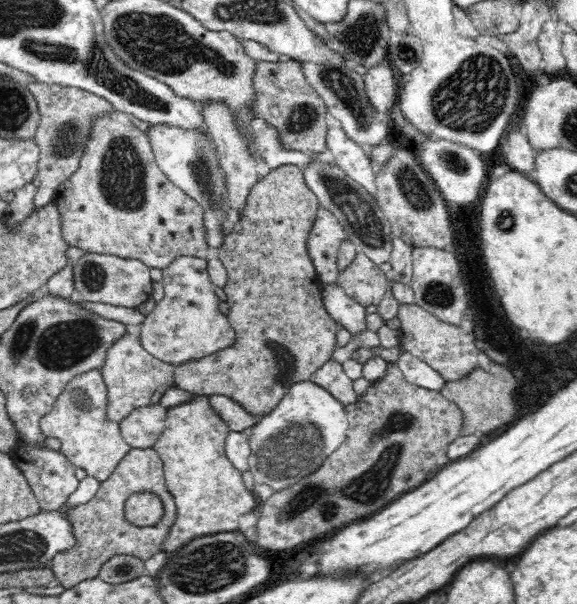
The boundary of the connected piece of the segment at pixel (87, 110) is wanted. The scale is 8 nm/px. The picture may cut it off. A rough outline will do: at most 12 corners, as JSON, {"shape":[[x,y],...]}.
{"shape":[[27,87],[41,115],[34,137],[40,185],[53,201],[78,170],[92,117],[114,109],[76,87]]}

